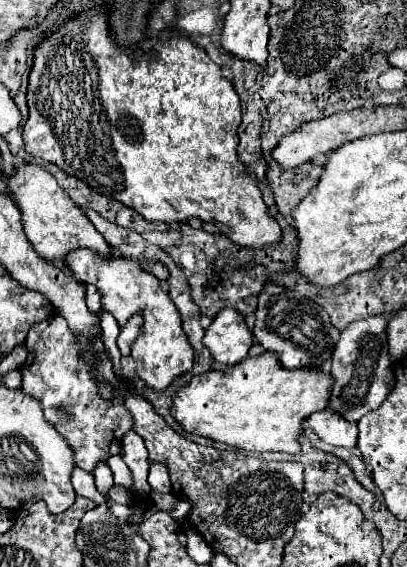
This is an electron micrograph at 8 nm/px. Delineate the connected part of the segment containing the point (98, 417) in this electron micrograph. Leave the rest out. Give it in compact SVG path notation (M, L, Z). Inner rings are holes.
M52 312L46 320L32 326L24 346L28 350L28 358L20 366L20 390L42 404L44 420L50 422L72 446L74 462L92 472L92 468L98 462L104 462L112 450L122 448L122 436L132 426L132 422L128 422L128 414L124 414L120 406L112 406L98 396L98 382L120 386L103 341L100 338L94 340L94 350L100 352L102 362L92 370L80 362L80 358L76 358L76 350L72 350L72 332L68 326L64 326L64 318Z

